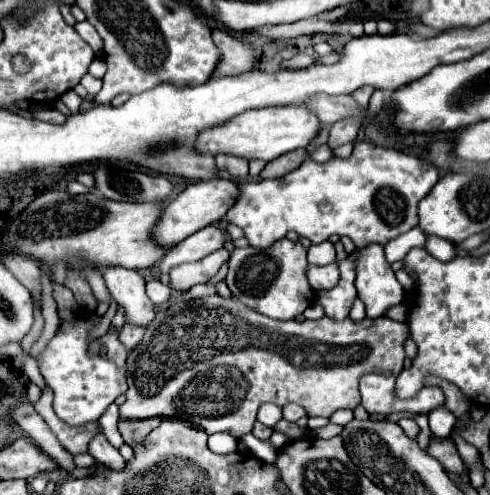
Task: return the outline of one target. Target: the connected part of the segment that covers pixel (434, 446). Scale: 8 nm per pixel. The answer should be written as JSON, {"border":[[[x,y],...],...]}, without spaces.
{"border":[[[433,437],[429,441],[427,453],[431,457],[435,457],[451,473],[461,475],[465,471],[465,465],[463,465],[463,461],[461,461],[461,457],[459,457],[459,453],[455,449],[455,443],[451,439],[437,439],[437,437]]]}

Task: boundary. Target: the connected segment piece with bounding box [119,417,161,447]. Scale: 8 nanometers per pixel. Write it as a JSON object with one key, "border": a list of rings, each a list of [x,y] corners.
{"border":[[[155,417],[155,419],[145,419],[145,421],[135,421],[135,423],[123,423],[123,421],[119,421],[119,433],[123,435],[125,443],[133,447],[133,445],[143,443],[143,439],[145,439],[155,427],[159,427],[159,423],[161,423],[159,417]]]}

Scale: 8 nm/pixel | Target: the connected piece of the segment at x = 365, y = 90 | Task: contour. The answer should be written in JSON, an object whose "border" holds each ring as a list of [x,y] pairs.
{"border":[[[359,87],[359,91],[353,91],[353,93],[351,93],[351,97],[357,101],[357,105],[359,105],[361,109],[365,109],[365,107],[367,107],[367,103],[369,103],[371,93],[373,93],[373,89],[371,89],[371,87]]]}

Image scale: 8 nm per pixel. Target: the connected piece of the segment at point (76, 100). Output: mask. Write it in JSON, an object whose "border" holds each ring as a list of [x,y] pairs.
{"border":[[[72,89],[61,96],[61,101],[68,107],[72,114],[76,114],[80,110],[83,99],[79,97]]]}

